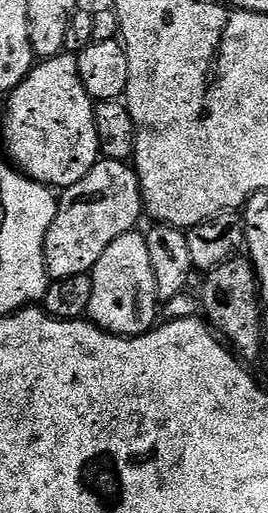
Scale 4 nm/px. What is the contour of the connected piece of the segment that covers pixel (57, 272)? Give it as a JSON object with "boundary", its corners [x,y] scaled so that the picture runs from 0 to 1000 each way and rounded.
{"boundary":[[[373,310],[369,318],[302,347],[272,363],[231,368],[228,380],[213,390],[220,407],[198,425],[198,441],[183,441],[183,456],[168,456],[168,519],[175,536],[190,546],[224,546],[228,542],[272,542],[276,538],[317,538],[336,532],[343,519],[451,464],[451,456],[507,450],[519,419],[537,419],[534,372],[519,361],[519,343],[485,318],[455,312]]]}

